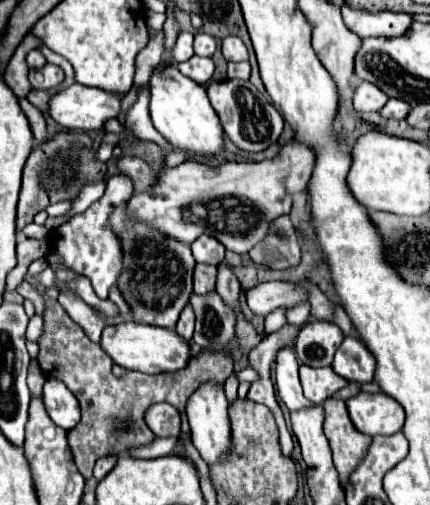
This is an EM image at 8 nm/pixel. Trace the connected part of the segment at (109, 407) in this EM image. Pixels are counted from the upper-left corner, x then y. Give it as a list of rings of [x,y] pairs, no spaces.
[[[32,275],[24,277],[42,297],[44,297],[44,331],[38,339],[40,353],[38,363],[46,377],[62,379],[62,383],[76,395],[82,419],[80,423],[68,431],[68,443],[72,449],[74,463],[84,479],[92,477],[94,463],[100,457],[120,455],[132,447],[148,445],[154,441],[154,433],[148,429],[144,421],[144,413],[150,405],[166,401],[166,403],[186,403],[192,391],[208,379],[224,383],[226,377],[234,371],[234,359],[230,351],[200,351],[200,355],[190,357],[188,365],[178,371],[168,371],[160,375],[144,375],[128,371],[124,377],[114,377],[112,359],[108,355],[78,355],[78,351],[102,351],[94,345],[82,327],[70,319],[64,307],[46,295],[46,287],[40,285]]]

